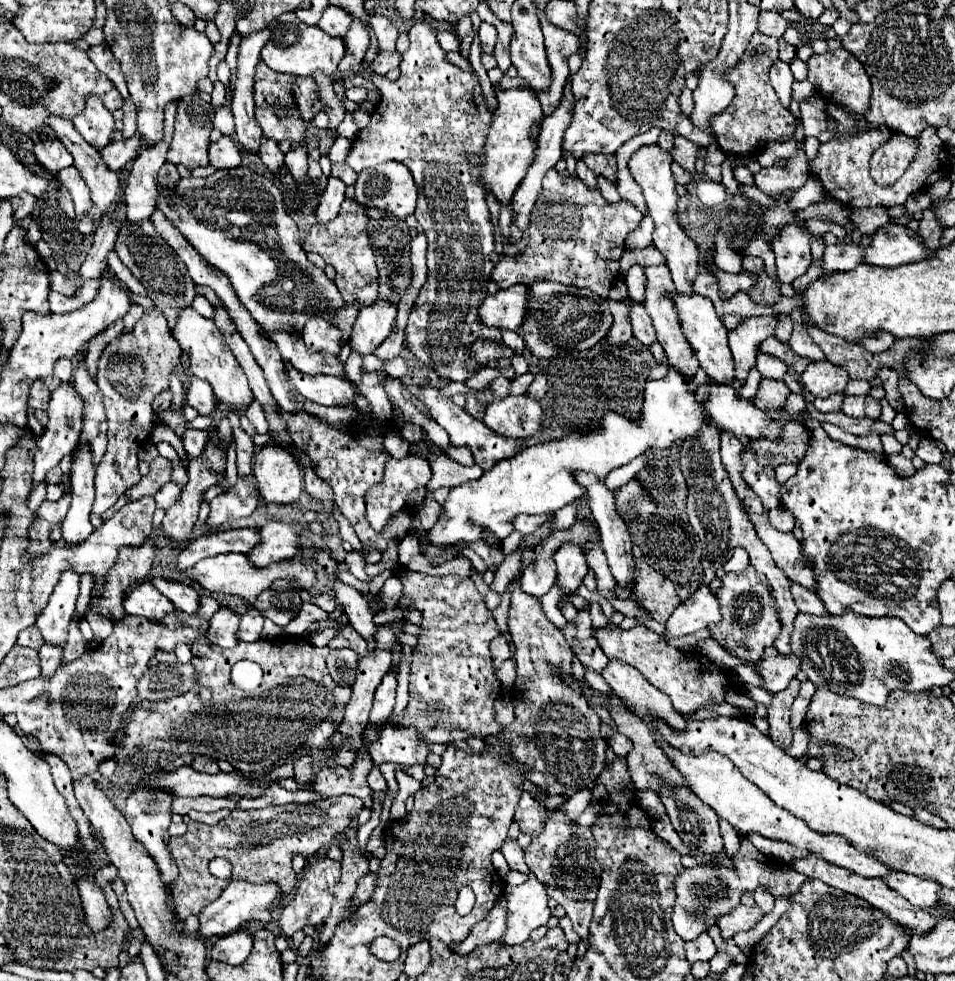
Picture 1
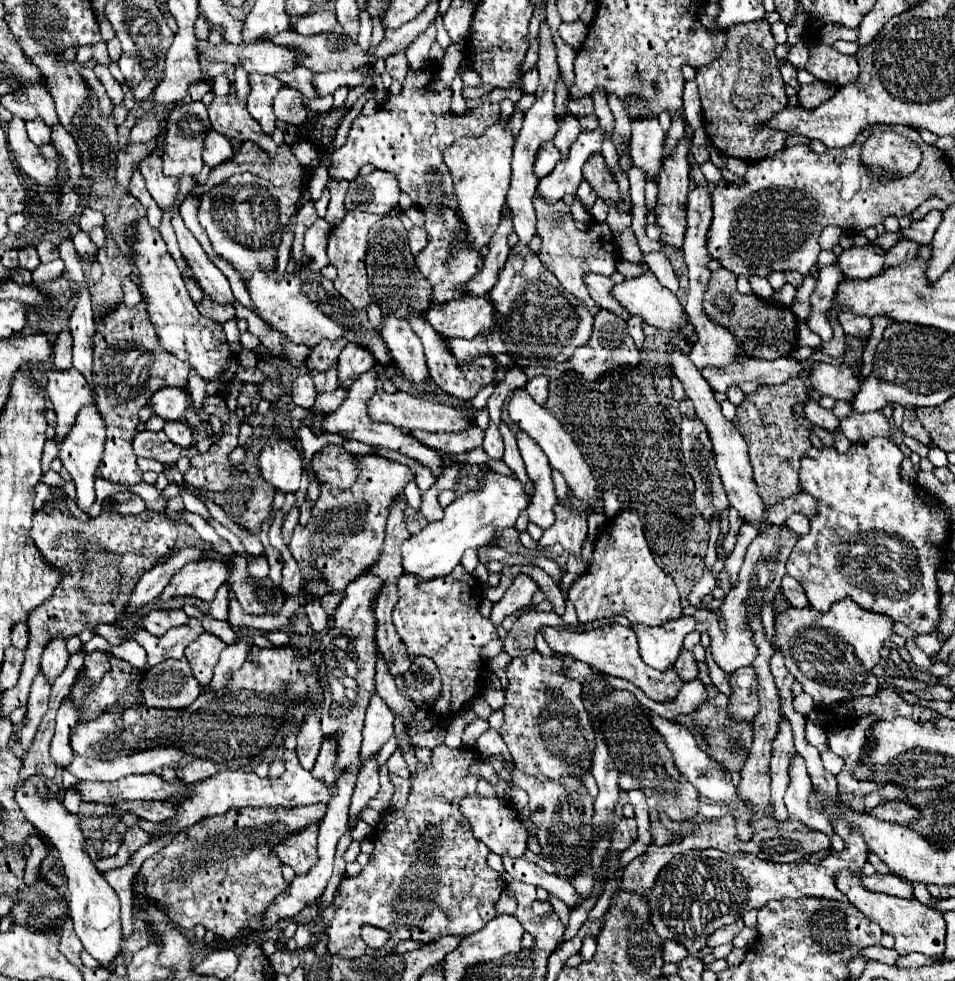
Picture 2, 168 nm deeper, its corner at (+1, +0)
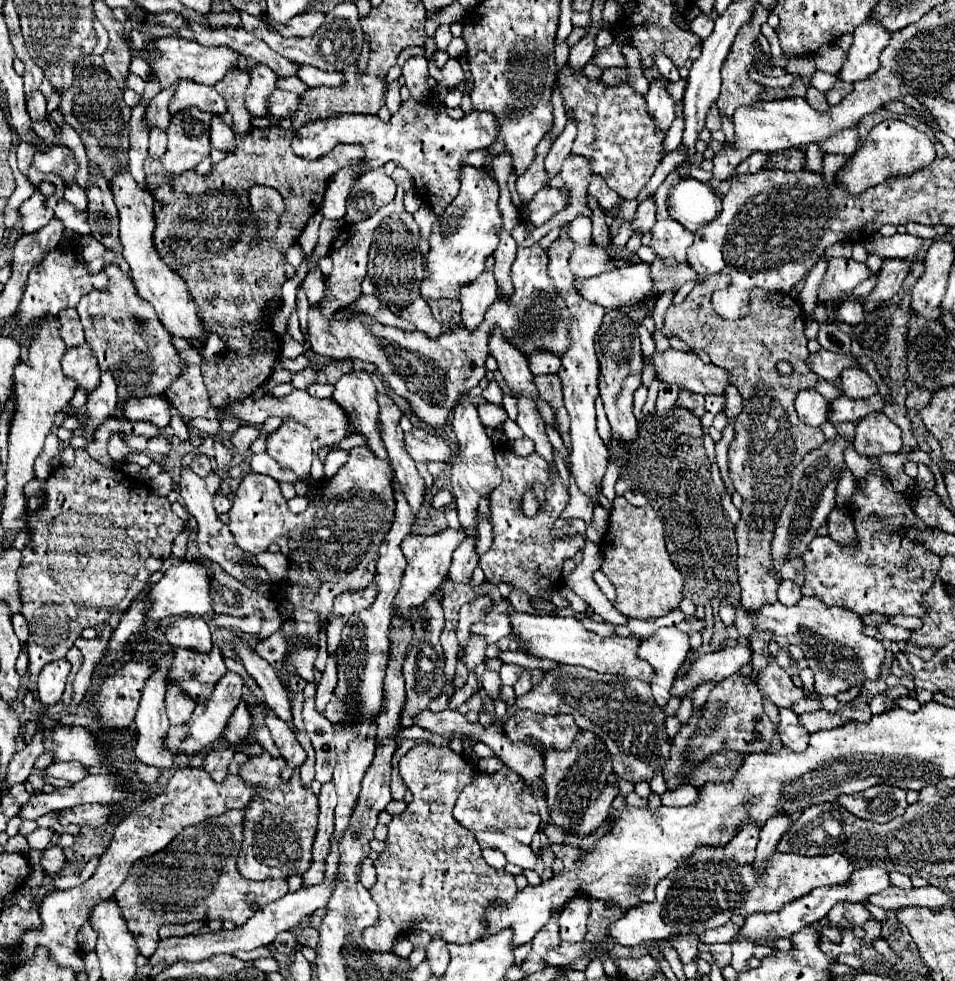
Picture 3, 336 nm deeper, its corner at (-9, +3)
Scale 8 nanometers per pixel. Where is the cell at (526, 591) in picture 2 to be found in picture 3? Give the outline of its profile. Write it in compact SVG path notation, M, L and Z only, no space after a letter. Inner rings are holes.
M496 599L494 609L478 623L474 623L470 627L470 633L480 633L488 645L496 643L498 639L510 635L510 621L508 621L508 613L512 611L510 603L504 599Z

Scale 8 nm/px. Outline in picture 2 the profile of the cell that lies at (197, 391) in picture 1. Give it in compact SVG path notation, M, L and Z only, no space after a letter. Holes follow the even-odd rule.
M162 388L148 400L148 404L154 408L156 416L166 420L182 420L188 410L186 394L186 388Z

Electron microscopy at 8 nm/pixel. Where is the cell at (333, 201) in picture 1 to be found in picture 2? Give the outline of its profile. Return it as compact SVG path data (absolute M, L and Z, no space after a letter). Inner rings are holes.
M318 218L304 234L304 256L308 258L310 270L320 270L328 266L326 242L330 234L330 224L324 218Z

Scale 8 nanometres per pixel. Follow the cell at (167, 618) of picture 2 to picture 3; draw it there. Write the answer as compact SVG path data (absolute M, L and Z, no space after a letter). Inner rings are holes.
M176 617L166 631L166 639L174 647L192 651L204 651L212 645L210 629L202 617Z

